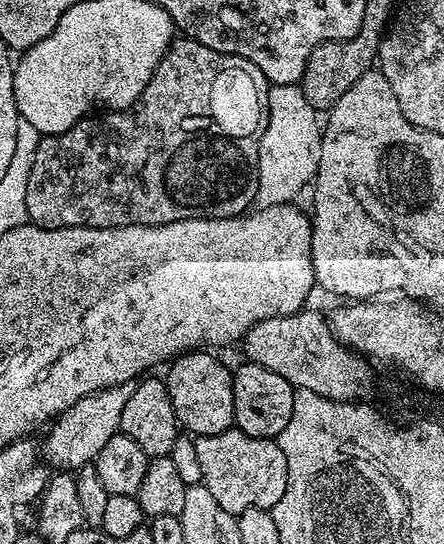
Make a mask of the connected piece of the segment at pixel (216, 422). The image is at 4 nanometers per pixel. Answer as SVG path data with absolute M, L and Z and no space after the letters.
M188 352L170 363L171 371L165 374L169 400L173 404L175 418L188 435L220 434L235 426L235 380L232 367L227 367L219 358L204 352Z

